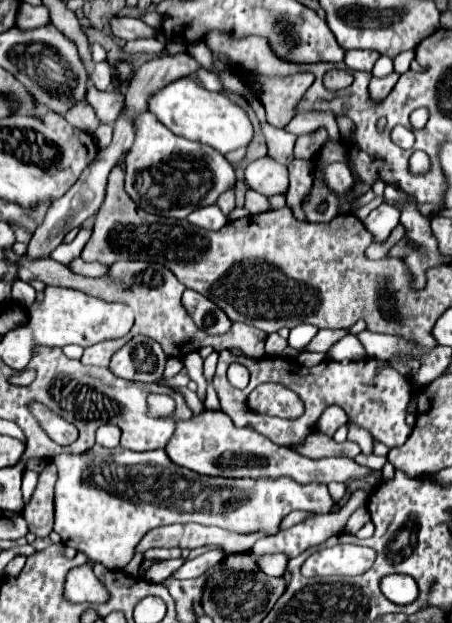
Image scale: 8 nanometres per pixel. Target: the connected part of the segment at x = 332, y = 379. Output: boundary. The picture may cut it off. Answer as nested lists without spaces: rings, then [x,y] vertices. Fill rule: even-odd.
[[[220,351],[218,371],[216,371],[216,393],[218,393],[218,399],[220,399],[222,411],[232,417],[236,427],[250,425],[252,429],[256,429],[258,433],[262,433],[264,437],[268,437],[270,441],[274,441],[276,445],[282,445],[282,447],[290,447],[294,443],[302,443],[312,433],[312,429],[316,427],[322,411],[328,405],[336,403],[348,413],[350,421],[354,421],[360,427],[368,429],[374,439],[378,439],[380,443],[384,443],[386,447],[392,449],[392,447],[404,445],[406,439],[412,433],[412,429],[406,425],[406,415],[408,415],[408,403],[410,403],[412,387],[410,387],[408,379],[402,377],[396,369],[384,367],[378,373],[380,365],[386,365],[386,363],[368,357],[368,359],[362,359],[362,361],[352,361],[348,365],[342,365],[342,363],[336,363],[336,361],[322,361],[320,365],[308,369],[308,367],[302,367],[294,359],[252,361],[250,357],[244,357],[244,355],[242,357],[234,357],[230,351]],[[234,361],[242,363],[250,371],[250,385],[246,389],[242,389],[242,391],[234,389],[228,383],[228,379],[226,379],[226,367],[230,363],[234,363]],[[262,383],[282,383],[290,391],[294,391],[298,397],[302,397],[304,415],[296,417],[296,419],[282,419],[282,417],[272,417],[272,415],[262,415],[262,413],[252,411],[246,405],[248,403],[248,395],[252,393],[254,387],[258,387]]]

